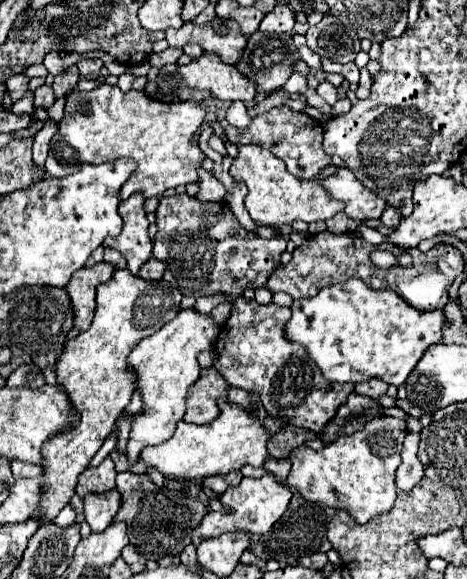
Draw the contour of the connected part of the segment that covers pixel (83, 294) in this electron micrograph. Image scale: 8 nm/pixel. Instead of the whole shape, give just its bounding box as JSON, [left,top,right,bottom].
[65,261,115,331]

